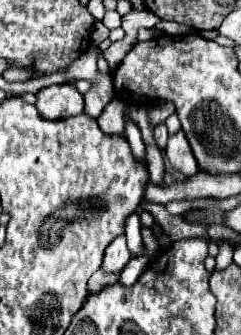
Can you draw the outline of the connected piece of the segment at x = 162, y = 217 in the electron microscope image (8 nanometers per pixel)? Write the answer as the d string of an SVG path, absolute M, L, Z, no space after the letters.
M142 199L140 205L142 205L144 211L152 213L156 225L160 225L162 231L164 231L172 241L176 241L176 239L186 239L186 237L198 237L198 235L202 237L202 235L206 235L206 229L204 229L204 227L200 227L200 225L196 225L196 223L186 223L186 221L182 221L178 215L170 215L170 213L166 211L166 207L162 207L162 205L148 203L148 201L144 201L144 199Z

